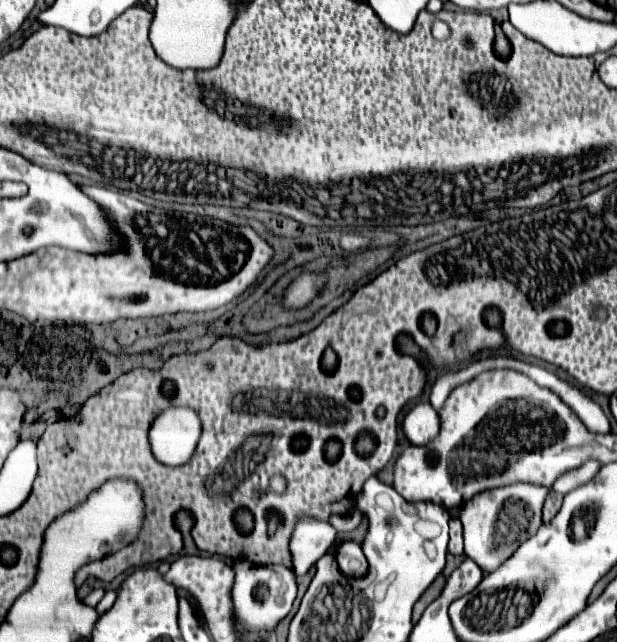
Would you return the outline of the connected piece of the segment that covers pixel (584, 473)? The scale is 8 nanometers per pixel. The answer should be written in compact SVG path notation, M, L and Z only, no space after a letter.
M588 461L584 467L580 467L580 469L576 469L576 471L570 471L570 473L566 473L566 475L562 475L562 477L552 485L552 491L566 495L568 491L572 491L572 489L584 485L586 481L590 481L590 479L596 475L598 469L600 469L600 463Z

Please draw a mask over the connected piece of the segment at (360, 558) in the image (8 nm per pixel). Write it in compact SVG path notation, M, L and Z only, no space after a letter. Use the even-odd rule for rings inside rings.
M344 541L336 549L336 561L338 561L340 571L348 577L364 577L368 571L366 557L364 557L360 545L354 541Z

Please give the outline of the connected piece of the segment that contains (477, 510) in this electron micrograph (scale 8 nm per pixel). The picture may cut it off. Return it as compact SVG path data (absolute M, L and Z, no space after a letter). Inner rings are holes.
M516 483L492 491L482 491L462 505L458 519L464 529L464 553L484 573L496 571L528 537L536 533L542 519L542 503L546 499L548 489L538 485Z

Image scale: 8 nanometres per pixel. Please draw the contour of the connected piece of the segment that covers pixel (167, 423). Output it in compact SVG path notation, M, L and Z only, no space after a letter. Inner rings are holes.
M168 407L152 419L148 431L154 459L166 467L186 465L198 445L202 423L190 407Z

